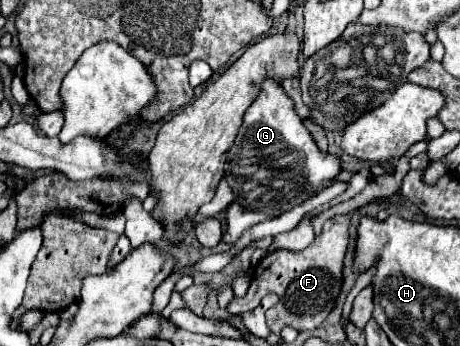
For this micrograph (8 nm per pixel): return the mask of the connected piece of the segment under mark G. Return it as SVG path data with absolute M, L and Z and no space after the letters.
M266 79L262 83L262 91L258 95L258 99L250 105L250 109L244 115L244 125L238 131L236 143L228 153L228 161L224 167L224 177L228 181L228 185L232 187L234 193L234 201L252 201L252 203L230 203L226 209L226 221L228 223L227 231L222 234L222 242L234 244L246 229L274 219L302 203L306 203L308 199L316 197L318 193L322 193L326 189L326 183L332 183L342 171L342 159L330 153L324 153L318 149L314 137L308 133L308 129L302 125L302 119L296 115L294 111L294 103L292 99L286 97L286 93L282 91L282 87L276 81Z

